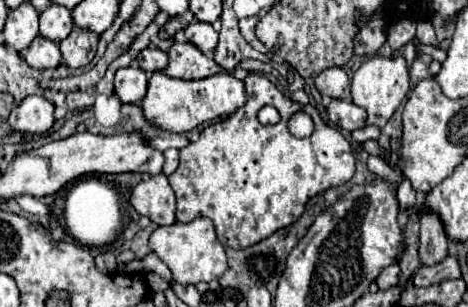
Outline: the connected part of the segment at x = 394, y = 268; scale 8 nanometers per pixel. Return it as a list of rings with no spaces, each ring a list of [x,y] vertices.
[[[391,264],[391,266],[387,266],[379,276],[377,276],[377,288],[379,290],[389,290],[389,288],[393,288],[393,286],[397,286],[399,284],[399,274],[401,274],[401,270],[399,270],[399,264]]]

